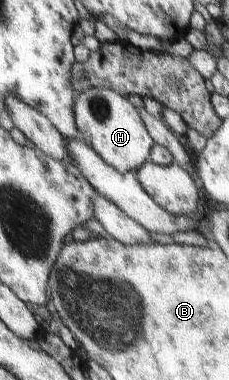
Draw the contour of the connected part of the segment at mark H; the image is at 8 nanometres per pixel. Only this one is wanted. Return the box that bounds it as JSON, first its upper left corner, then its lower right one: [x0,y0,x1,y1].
[74,88,155,172]

